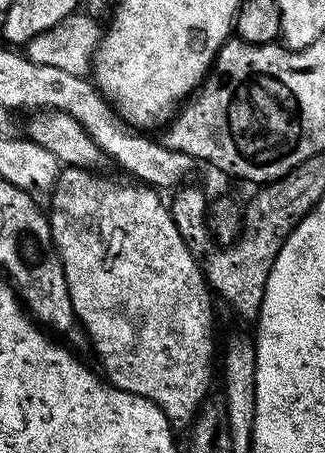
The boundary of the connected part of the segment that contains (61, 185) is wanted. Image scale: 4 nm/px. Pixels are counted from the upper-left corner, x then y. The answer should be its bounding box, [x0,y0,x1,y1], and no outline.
[49,166,217,427]

